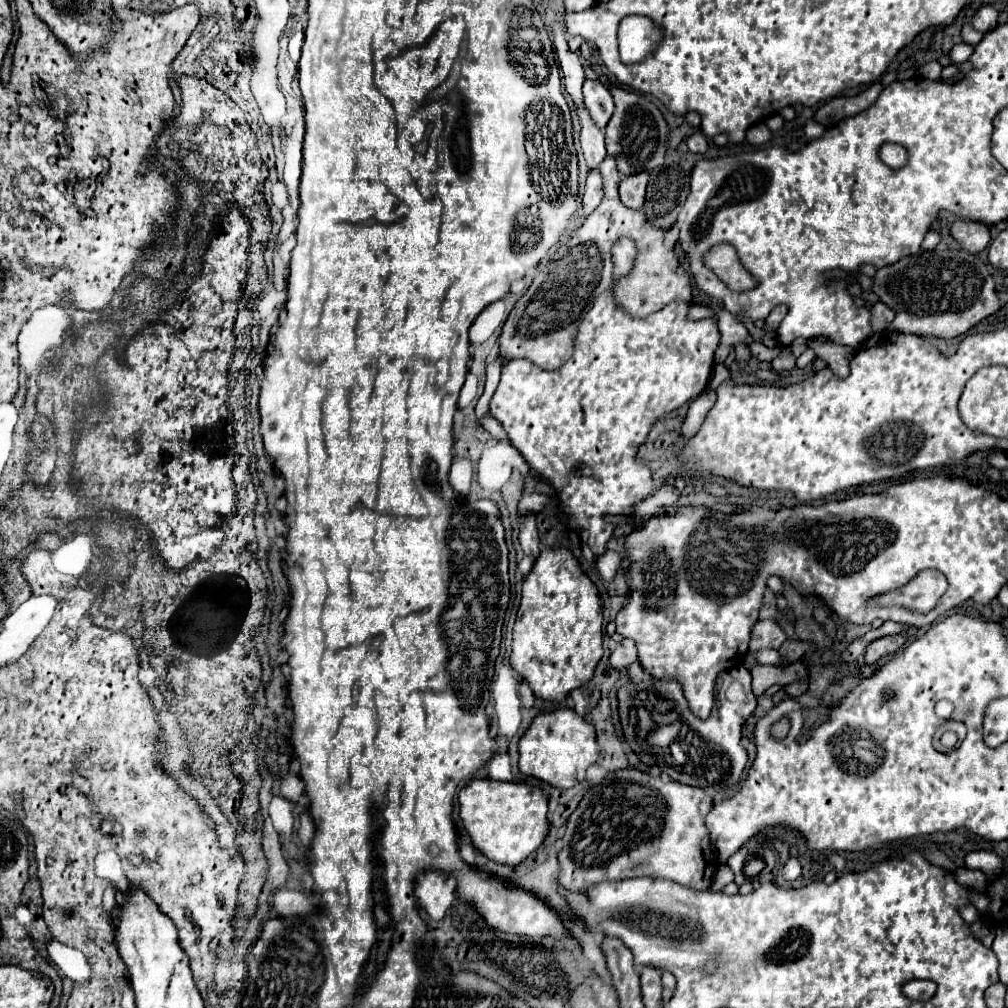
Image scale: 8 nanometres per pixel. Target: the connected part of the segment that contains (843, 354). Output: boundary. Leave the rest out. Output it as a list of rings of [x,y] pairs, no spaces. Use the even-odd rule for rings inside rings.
[[[811,339],[811,341],[807,341],[807,345],[815,351],[815,355],[819,359],[827,361],[827,365],[831,367],[831,371],[837,377],[845,379],[849,375],[849,361],[855,355],[855,351],[851,347],[829,343],[827,339]]]

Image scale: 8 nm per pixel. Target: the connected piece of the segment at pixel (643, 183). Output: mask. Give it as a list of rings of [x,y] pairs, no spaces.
[[[647,171],[623,177],[621,187],[619,187],[619,195],[621,195],[623,205],[627,205],[631,209],[641,209],[643,203],[645,203],[647,181],[649,181],[649,173]]]

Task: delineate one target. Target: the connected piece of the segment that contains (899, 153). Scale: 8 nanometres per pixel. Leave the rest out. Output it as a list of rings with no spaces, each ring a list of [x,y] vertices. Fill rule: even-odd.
[[[885,143],[879,151],[880,159],[889,167],[898,169],[908,161],[908,154],[904,147],[895,143]]]

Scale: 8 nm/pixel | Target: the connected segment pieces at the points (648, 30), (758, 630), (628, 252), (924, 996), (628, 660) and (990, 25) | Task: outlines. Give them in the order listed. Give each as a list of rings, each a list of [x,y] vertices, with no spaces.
[[[629,15],[619,25],[619,53],[623,63],[639,63],[661,39],[661,31],[643,15]]]
[[[759,619],[753,625],[751,631],[751,643],[749,643],[749,655],[755,655],[759,649],[771,647],[771,649],[779,649],[785,641],[783,629],[771,621],[771,619]]]
[[[627,237],[619,239],[613,245],[611,255],[613,255],[613,277],[621,279],[621,277],[629,275],[629,271],[633,267],[633,259],[635,259],[633,239]]]
[[[915,979],[915,981],[909,981],[909,983],[905,983],[905,987],[903,987],[903,993],[905,993],[905,995],[909,995],[911,999],[929,1001],[929,999],[933,999],[933,995],[935,995],[935,989],[937,989],[937,985],[935,985],[935,983],[931,983],[931,981],[919,981],[919,979]]]
[[[623,639],[617,647],[615,647],[615,651],[611,653],[611,657],[609,657],[609,663],[615,667],[615,669],[619,669],[619,671],[623,671],[623,669],[627,669],[631,663],[635,663],[637,661],[637,647],[635,647],[635,643],[631,641],[631,639]]]
[[[981,5],[971,17],[971,25],[981,33],[995,29],[997,27],[997,9],[991,5]]]

